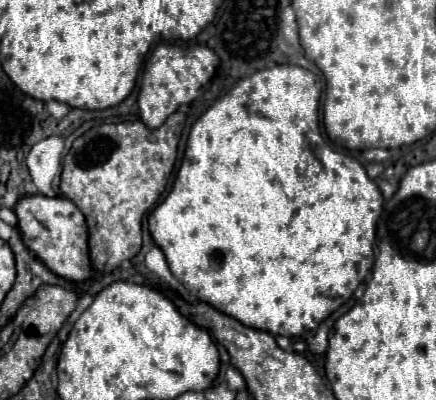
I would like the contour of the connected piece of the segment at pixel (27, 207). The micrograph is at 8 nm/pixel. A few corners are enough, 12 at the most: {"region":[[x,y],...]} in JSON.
{"region":[[72,200],[16,204],[24,244],[68,282],[96,276]]}

